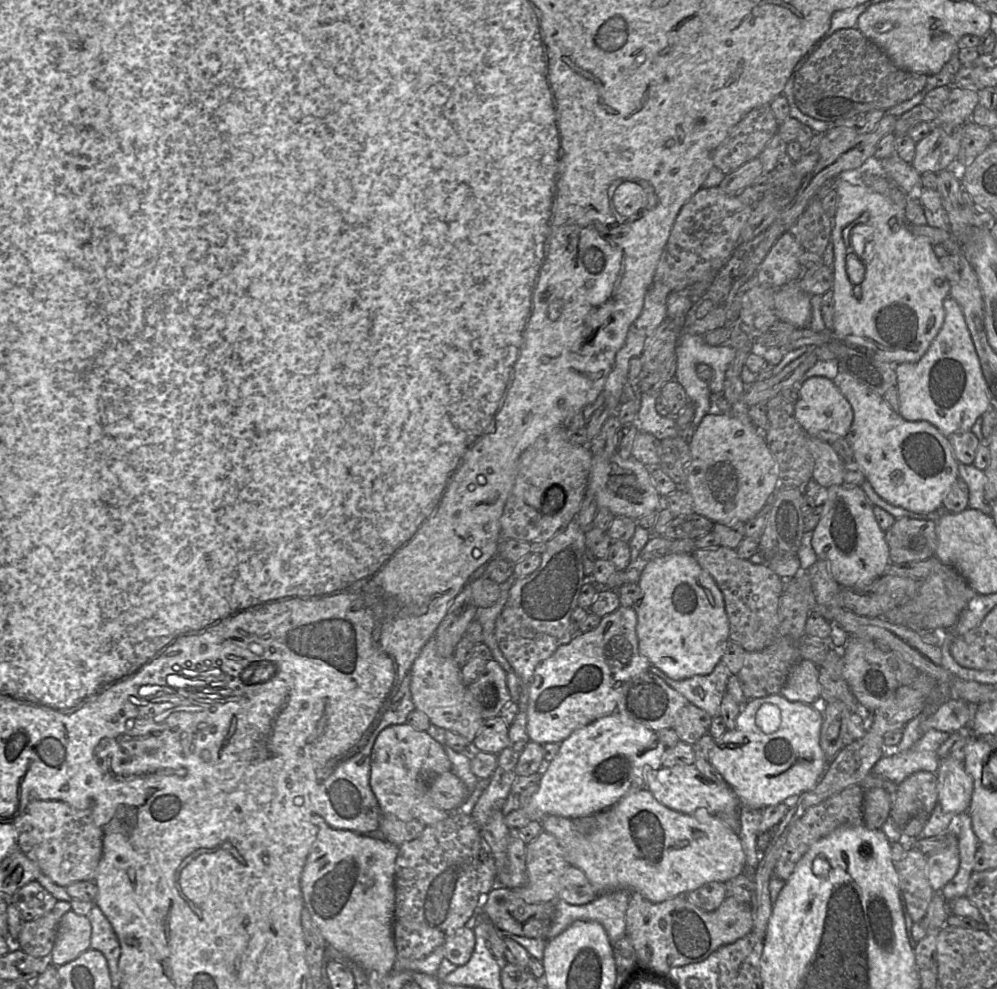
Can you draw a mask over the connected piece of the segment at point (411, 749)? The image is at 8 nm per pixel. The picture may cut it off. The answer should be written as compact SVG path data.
M406 723L394 724L383 729L374 744L371 760L370 786L378 800L382 813L393 815L405 822L418 820L425 826L430 826L446 819L451 812L440 810L431 804L428 794L429 782L433 777L451 771L451 768L451 762L443 746L426 731L419 731Z

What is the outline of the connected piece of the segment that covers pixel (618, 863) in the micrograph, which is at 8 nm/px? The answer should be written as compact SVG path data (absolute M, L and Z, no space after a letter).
M642 788L593 814L598 825L591 833L579 832L572 818L558 815L545 816L541 826L556 837L567 862L581 869L598 893L627 889L639 892L652 903L659 903L677 895L686 895L709 882L726 883L744 871L746 857L739 835L705 808L684 814L664 806L648 789Z

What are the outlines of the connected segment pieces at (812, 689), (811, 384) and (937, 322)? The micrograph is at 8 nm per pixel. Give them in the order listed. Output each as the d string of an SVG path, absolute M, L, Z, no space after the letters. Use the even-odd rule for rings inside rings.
M800 659L791 669L780 693L789 701L812 704L821 696L819 667L808 659Z
M814 376L802 383L798 400L794 403L794 415L808 436L833 444L845 437L853 422L853 409L834 381Z
M840 176L833 179L833 188L837 192L837 208L831 232L834 245L832 332L837 341L865 347L893 365L917 362L939 333L945 319L943 302L950 296L951 284L933 246L925 238L912 234L901 223L897 218L898 206L888 197L872 191L863 183L851 184ZM848 254L858 256L865 268L865 276L860 283L860 299L855 298L854 285L846 272Z

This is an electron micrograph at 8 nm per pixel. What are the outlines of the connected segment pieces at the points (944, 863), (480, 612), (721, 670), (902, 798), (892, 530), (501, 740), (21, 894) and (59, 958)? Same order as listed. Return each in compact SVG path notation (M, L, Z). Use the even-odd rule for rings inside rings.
M950 836L950 844L934 855L927 856L927 875L931 887L939 892L956 875L960 865L958 838Z
M498 598L498 600L489 607L478 607L475 619L479 621L483 628L483 642L489 647L493 659L495 659L506 673L513 671L507 659L501 652L495 636L496 619L502 612L508 598Z
M722 661L710 674L697 675L684 680L673 680L652 664L648 671L663 679L690 703L705 710L712 718L720 714L722 699L726 694L727 680L732 675Z
M918 771L898 785L890 816L903 829L912 818L928 820L937 803L937 773Z
M900 517L885 531L890 563L926 560L936 553L936 522Z
M496 716L483 722L477 733L472 747L475 751L499 754L509 743L509 725Z
M37 881L26 884L8 898L9 903L17 907L25 922L30 922L46 915L57 902Z
M73 911L66 912L60 919L54 946L49 961L56 967L75 960L90 949L91 924L86 916Z

